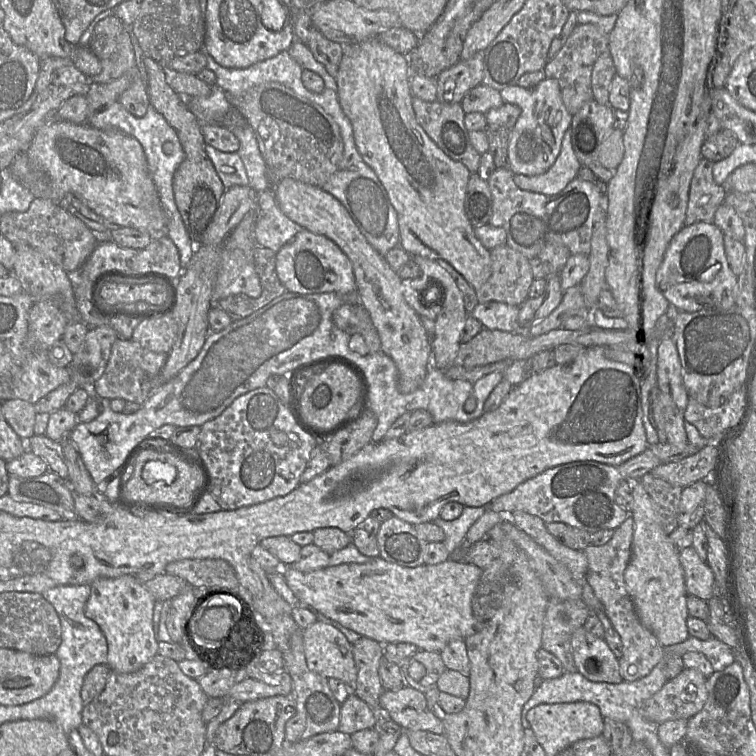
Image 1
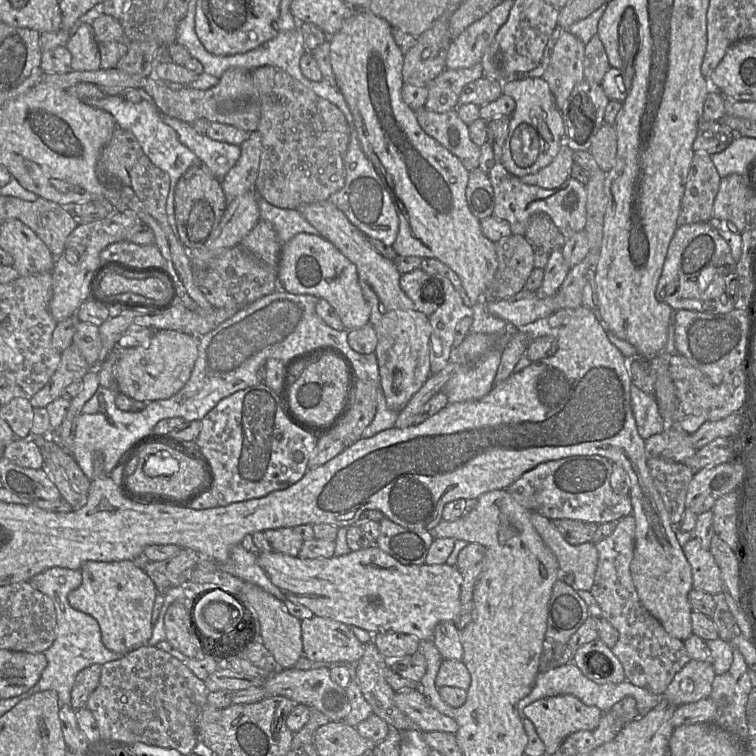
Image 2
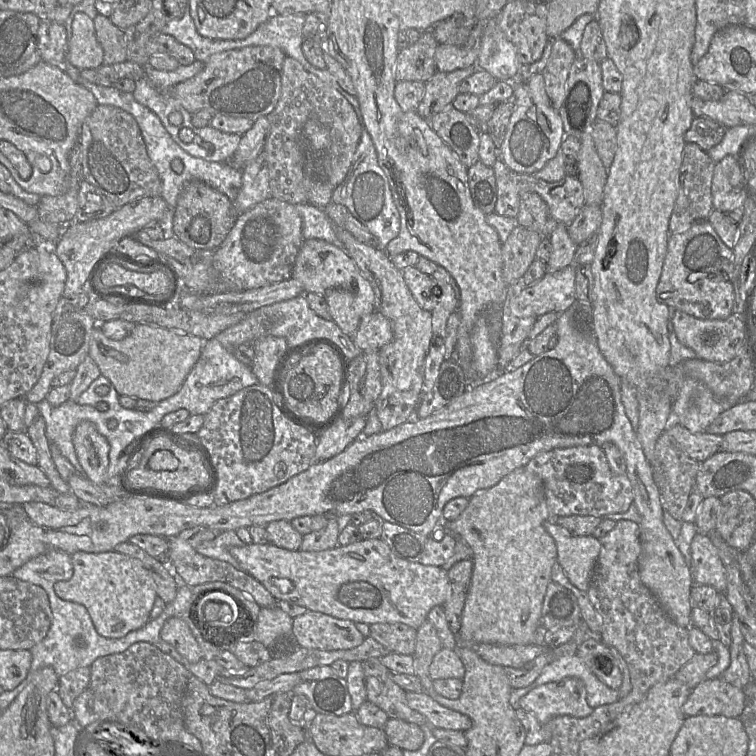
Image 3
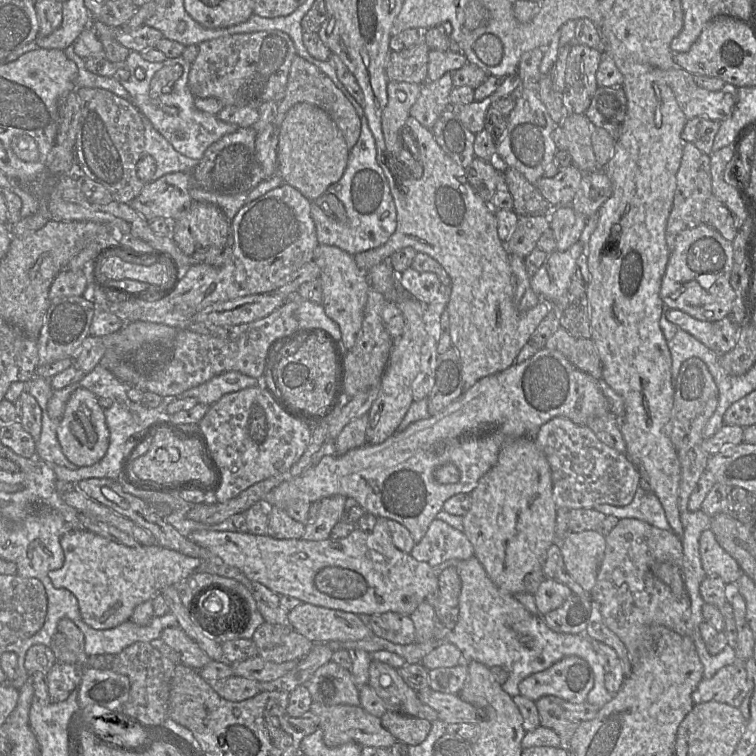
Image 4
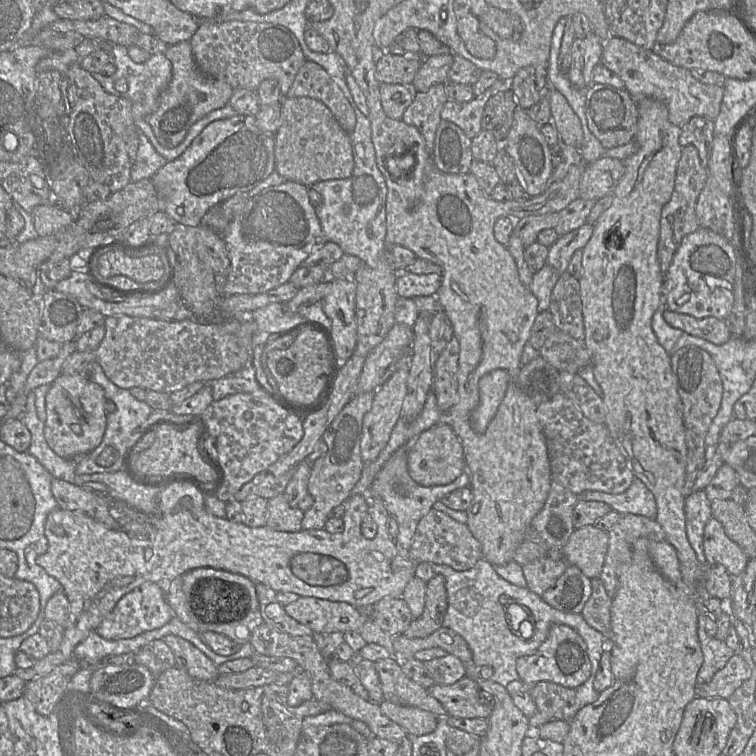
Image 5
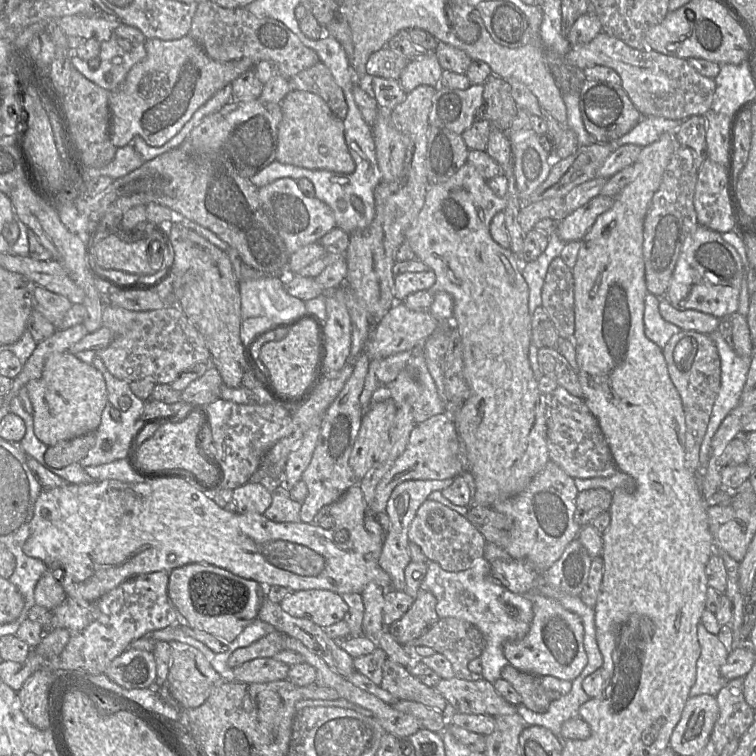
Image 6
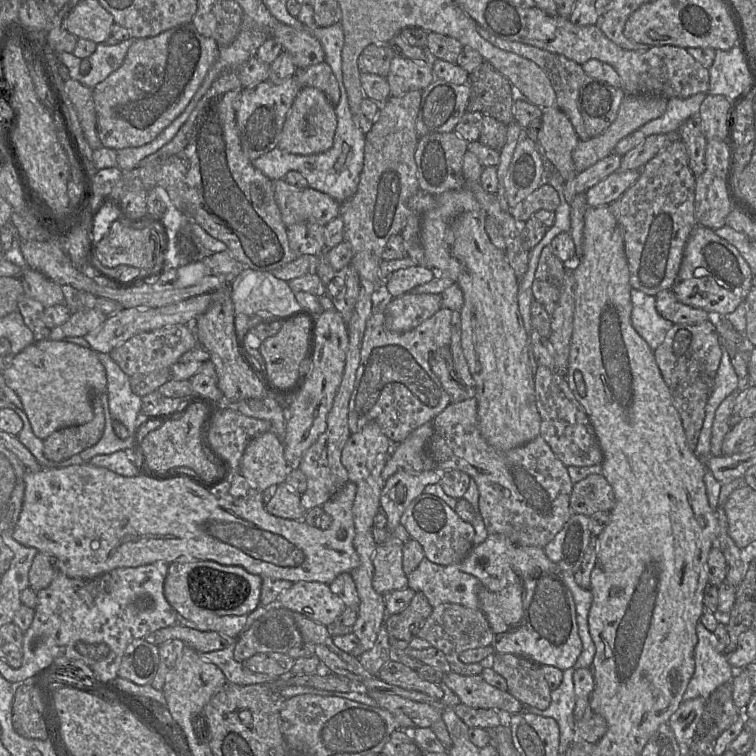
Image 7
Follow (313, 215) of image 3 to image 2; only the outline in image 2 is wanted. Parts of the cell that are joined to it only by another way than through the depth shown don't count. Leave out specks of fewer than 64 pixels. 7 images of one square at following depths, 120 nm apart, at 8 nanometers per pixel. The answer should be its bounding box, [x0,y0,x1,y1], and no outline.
[258,197,319,246]

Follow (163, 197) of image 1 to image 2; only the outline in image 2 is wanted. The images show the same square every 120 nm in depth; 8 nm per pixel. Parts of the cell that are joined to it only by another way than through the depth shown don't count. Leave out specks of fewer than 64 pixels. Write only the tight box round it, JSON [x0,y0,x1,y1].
[83,95,202,236]

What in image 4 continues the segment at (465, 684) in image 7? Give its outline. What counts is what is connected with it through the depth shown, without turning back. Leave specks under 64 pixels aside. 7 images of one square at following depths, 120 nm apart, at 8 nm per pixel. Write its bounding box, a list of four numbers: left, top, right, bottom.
[417,687,482,724]

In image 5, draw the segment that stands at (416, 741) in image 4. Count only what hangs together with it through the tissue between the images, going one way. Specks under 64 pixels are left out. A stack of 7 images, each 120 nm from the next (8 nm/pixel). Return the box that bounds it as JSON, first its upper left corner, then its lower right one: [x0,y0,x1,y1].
[379,700,439,736]

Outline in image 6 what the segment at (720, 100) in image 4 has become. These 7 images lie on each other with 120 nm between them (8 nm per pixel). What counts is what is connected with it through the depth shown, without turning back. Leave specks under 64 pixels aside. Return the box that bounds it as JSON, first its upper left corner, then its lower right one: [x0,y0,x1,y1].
[565,31,715,120]

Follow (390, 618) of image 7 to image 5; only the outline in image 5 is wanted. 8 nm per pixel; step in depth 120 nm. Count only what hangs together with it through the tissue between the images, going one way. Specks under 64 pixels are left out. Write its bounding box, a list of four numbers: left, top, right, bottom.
[404,574,448,638]

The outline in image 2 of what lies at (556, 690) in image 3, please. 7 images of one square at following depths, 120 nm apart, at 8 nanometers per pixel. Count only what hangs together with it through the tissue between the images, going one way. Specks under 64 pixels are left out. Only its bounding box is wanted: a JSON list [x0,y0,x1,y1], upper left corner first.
[523,694,603,755]

